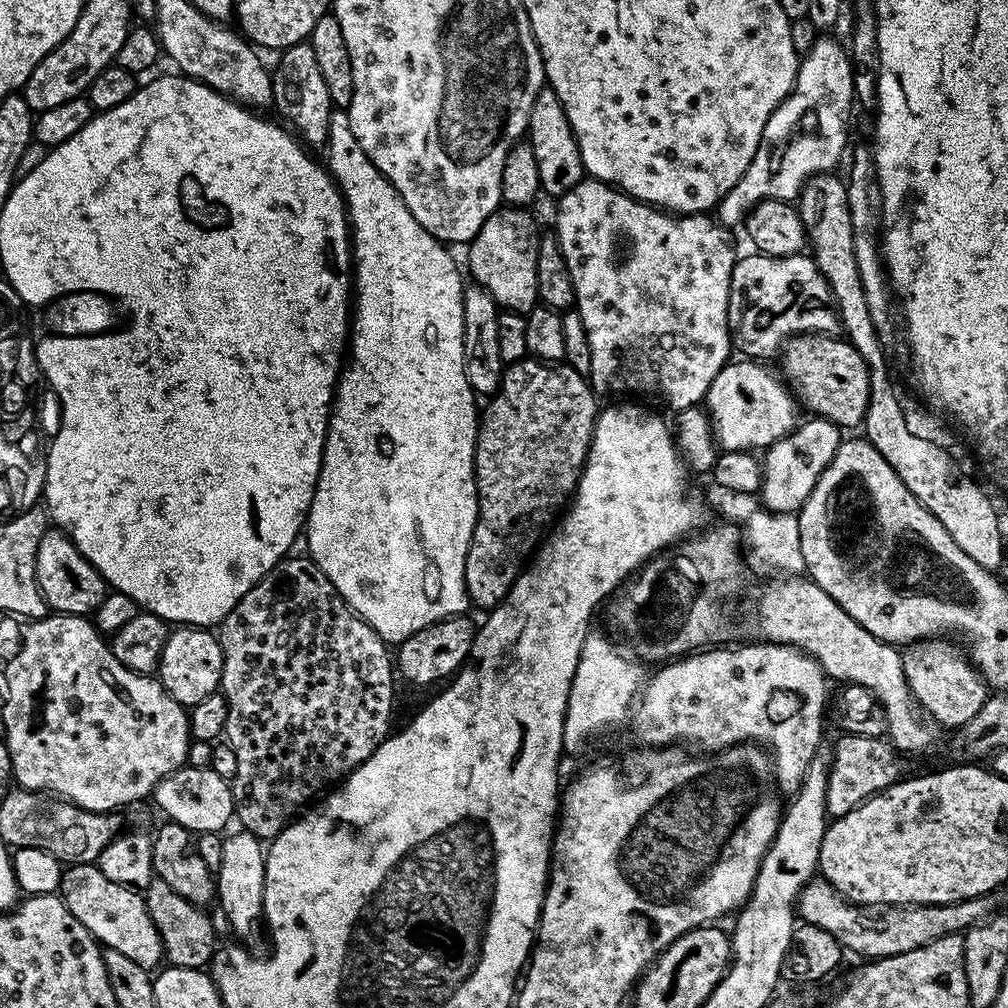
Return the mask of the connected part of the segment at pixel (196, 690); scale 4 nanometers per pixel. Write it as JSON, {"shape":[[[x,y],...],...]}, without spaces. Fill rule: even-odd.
{"shape":[[[180,626],[169,635],[166,646],[162,650],[158,679],[160,685],[179,704],[191,706],[202,702],[202,698],[219,689],[223,661],[220,641],[209,629]]]}

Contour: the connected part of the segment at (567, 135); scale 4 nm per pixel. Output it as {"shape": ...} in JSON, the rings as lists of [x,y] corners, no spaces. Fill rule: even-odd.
{"shape":[[[547,86],[541,88],[534,102],[526,136],[534,150],[534,158],[538,158],[538,178],[545,193],[549,192],[553,198],[565,196],[571,188],[578,186],[580,180],[585,179],[586,173],[584,164],[580,161],[578,142],[566,118],[566,110]]]}

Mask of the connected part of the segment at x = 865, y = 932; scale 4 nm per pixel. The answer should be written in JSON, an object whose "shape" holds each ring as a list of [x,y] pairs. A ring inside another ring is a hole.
{"shape":[[[813,878],[800,892],[798,916],[803,923],[813,924],[830,934],[845,949],[864,958],[897,956],[906,950],[926,946],[943,936],[963,934],[988,919],[997,911],[995,895],[975,896],[956,904],[909,904],[880,906],[875,910],[853,904],[823,878]]]}

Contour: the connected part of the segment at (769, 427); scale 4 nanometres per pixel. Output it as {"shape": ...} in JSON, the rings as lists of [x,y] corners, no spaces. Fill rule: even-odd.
{"shape":[[[752,358],[736,359],[724,364],[722,370],[718,370],[718,378],[714,378],[706,397],[706,416],[711,423],[715,443],[725,452],[747,452],[757,450],[756,448],[767,450],[774,441],[782,439],[797,427],[798,401],[789,392],[788,385],[783,379],[777,373],[775,376],[770,369],[763,368],[760,365],[763,363]]]}

